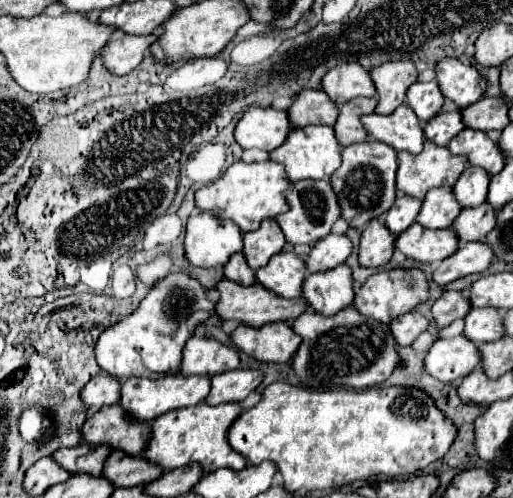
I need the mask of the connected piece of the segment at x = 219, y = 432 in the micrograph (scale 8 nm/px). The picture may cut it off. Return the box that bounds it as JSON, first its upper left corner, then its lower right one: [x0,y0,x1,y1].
[144,403,248,473]

